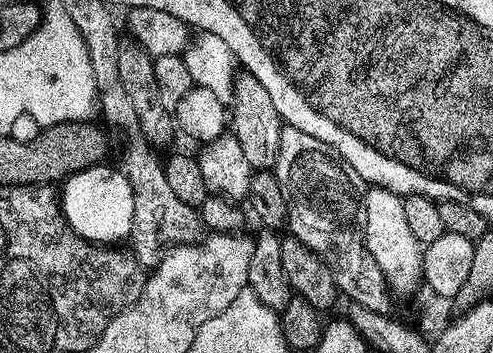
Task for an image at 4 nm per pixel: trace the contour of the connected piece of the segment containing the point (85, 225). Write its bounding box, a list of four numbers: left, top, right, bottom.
[59,165,135,245]

